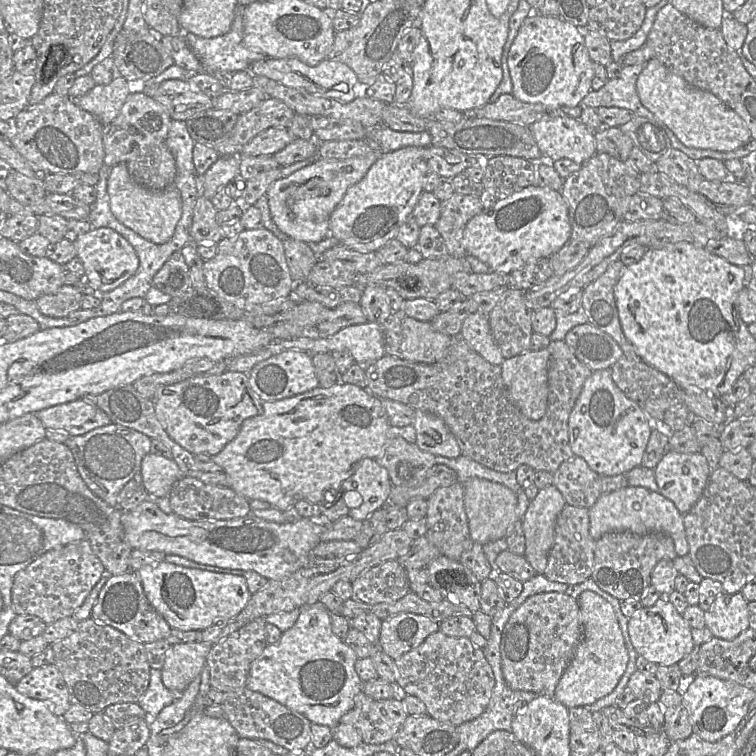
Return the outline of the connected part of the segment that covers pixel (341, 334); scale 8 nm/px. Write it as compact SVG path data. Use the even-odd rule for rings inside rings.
M373 322L348 326L327 338L312 340L314 341L313 349L308 353L347 350L352 354L355 363L362 366L370 365L387 355L382 326Z

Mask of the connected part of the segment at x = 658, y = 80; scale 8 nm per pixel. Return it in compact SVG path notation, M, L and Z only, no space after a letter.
M650 59L636 81L639 99L687 147L733 151L752 140L744 120L713 93L694 87L657 59Z

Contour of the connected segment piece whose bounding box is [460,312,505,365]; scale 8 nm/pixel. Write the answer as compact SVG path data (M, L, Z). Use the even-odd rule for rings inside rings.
M476 312L465 319L460 335L481 357L493 365L501 365L501 354L490 329L488 315Z

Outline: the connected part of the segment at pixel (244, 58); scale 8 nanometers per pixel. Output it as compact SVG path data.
M245 6L235 7L233 23L226 34L203 38L187 33L186 41L201 60L206 73L248 70L254 62L267 58L243 43L244 9Z

